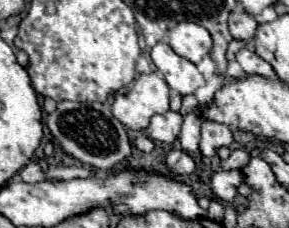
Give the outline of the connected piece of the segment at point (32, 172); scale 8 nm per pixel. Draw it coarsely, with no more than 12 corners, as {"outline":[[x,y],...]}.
{"outline":[[35,161],[21,169],[25,183],[39,183],[45,171]]}

